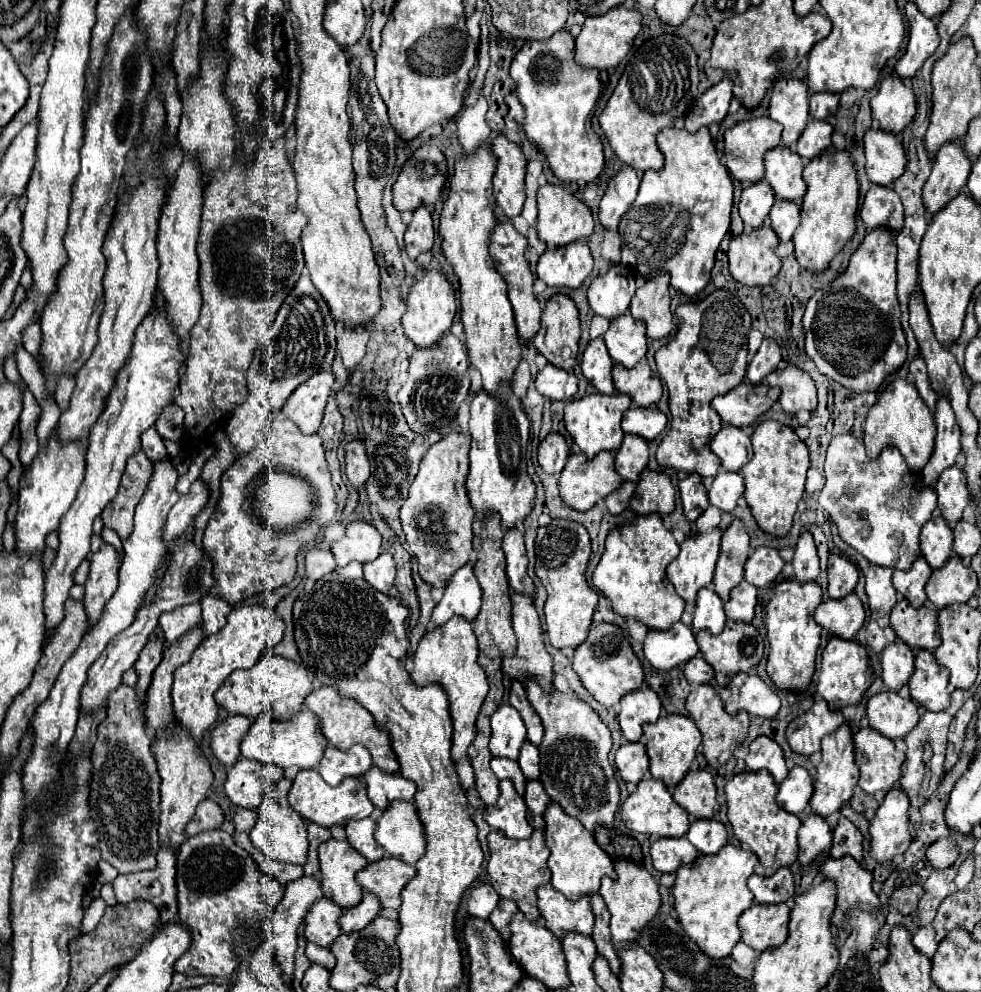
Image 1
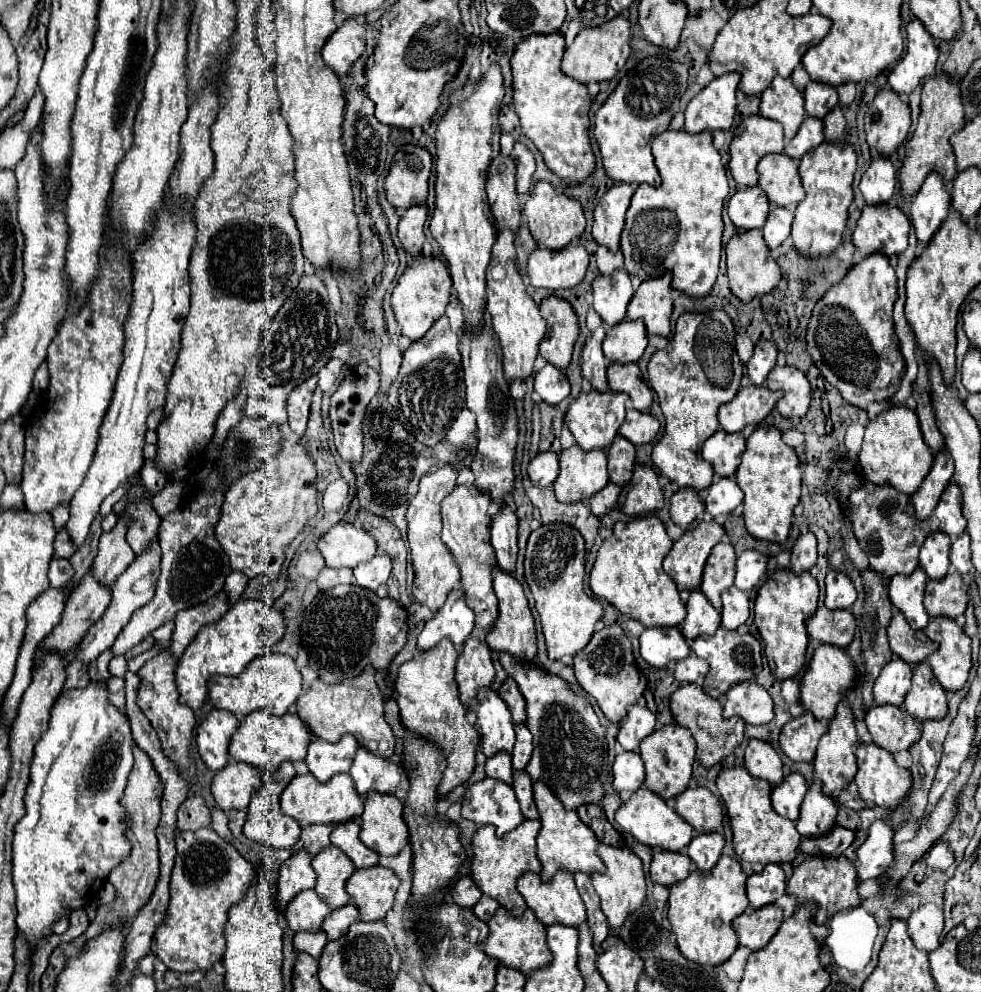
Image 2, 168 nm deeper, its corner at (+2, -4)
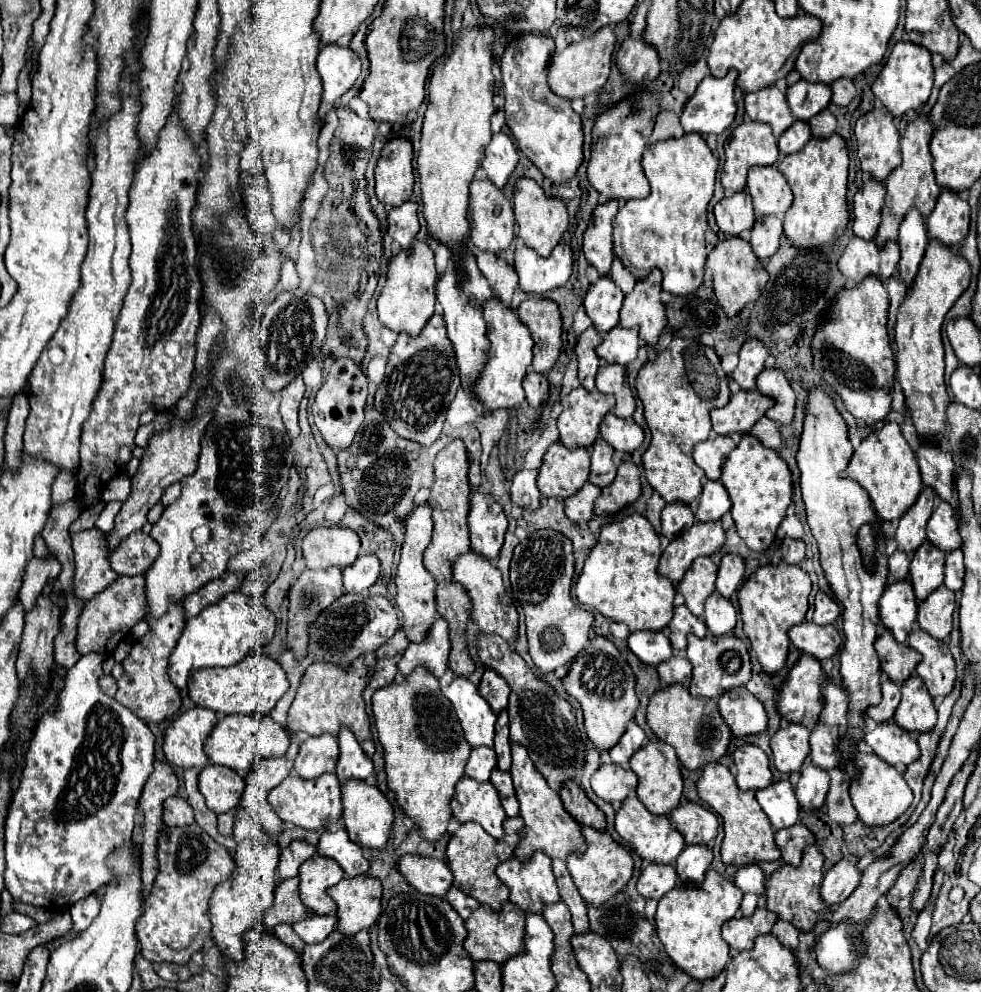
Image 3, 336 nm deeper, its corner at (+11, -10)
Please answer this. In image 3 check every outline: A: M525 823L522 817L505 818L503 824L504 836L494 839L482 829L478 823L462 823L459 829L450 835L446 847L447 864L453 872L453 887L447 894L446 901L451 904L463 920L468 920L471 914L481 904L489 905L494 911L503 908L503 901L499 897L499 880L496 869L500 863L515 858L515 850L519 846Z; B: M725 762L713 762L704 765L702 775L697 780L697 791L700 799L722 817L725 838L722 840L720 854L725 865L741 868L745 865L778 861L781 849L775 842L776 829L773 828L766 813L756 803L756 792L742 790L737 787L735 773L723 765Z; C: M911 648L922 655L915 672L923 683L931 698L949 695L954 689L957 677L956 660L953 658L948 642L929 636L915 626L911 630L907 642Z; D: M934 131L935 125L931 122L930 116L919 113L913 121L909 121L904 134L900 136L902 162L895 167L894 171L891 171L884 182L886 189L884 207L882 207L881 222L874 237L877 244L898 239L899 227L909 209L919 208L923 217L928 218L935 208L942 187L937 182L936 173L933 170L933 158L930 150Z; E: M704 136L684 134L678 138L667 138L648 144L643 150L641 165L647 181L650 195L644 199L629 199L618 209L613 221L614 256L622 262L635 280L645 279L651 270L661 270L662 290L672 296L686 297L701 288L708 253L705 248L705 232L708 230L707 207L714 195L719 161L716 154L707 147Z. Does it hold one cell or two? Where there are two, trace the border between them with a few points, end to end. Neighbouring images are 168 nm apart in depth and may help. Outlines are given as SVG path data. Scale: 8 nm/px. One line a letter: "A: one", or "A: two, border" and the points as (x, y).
A: two, border (453, 887), (455, 886), (482, 903)
B: one
C: one
D: one
E: one

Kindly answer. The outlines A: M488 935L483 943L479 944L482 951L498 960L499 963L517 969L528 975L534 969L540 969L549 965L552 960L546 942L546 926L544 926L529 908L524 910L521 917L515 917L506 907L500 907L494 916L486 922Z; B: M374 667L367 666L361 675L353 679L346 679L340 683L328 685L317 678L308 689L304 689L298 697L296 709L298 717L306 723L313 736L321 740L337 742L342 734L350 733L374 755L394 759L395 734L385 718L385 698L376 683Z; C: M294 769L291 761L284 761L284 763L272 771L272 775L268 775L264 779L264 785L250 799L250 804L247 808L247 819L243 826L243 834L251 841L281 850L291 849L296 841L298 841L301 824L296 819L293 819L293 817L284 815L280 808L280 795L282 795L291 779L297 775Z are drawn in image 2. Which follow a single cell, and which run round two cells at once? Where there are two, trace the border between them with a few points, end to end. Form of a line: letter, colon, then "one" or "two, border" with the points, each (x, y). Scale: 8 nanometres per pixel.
A: one
B: one
C: one

